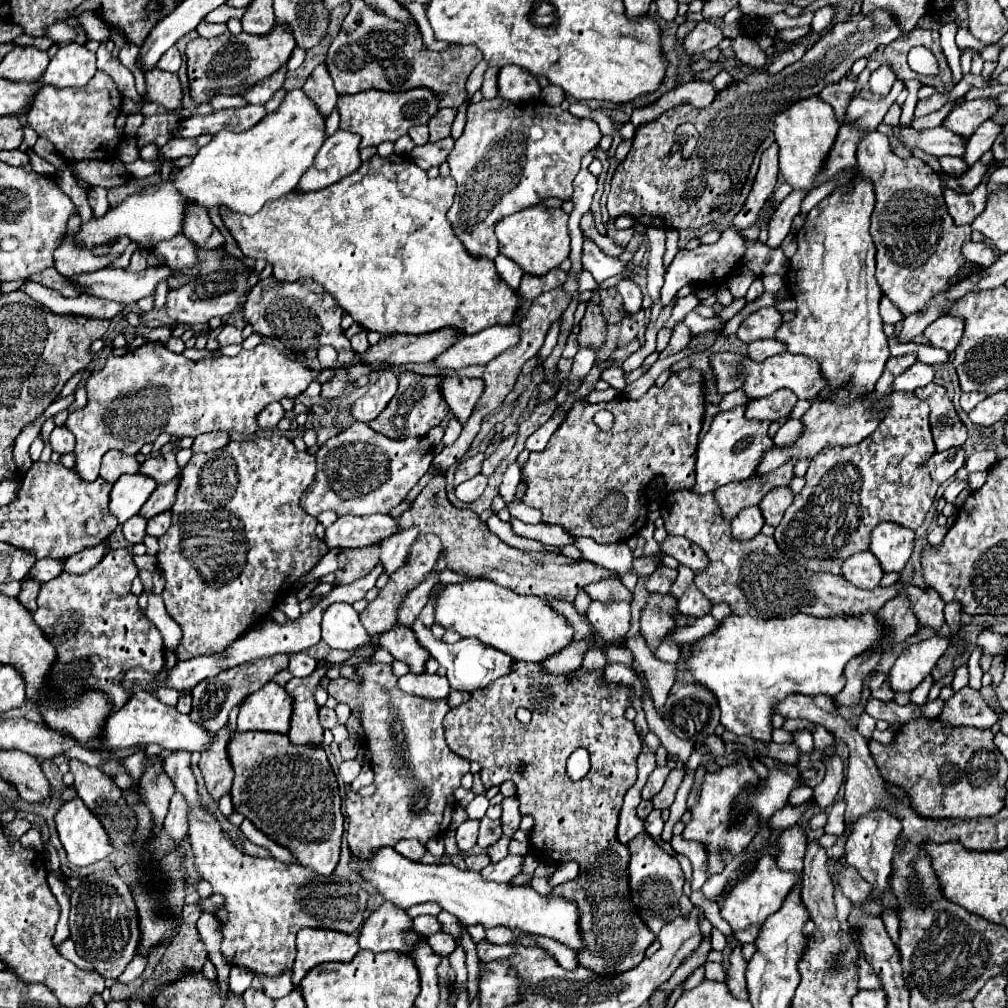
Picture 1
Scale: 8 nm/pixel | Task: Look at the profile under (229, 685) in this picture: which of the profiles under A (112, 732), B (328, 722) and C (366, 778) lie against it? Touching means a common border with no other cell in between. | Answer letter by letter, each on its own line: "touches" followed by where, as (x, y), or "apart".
A: touches (202, 724)
B: apart
C: apart

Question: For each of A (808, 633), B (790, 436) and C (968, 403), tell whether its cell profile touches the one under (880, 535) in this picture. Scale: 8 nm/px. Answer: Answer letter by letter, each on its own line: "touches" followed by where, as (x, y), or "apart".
A: apart
B: apart
C: apart

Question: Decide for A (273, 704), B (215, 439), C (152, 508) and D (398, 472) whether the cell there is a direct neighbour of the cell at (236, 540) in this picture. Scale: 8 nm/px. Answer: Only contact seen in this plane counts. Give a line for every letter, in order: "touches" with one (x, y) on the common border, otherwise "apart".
A: apart
B: touches (212, 450)
C: touches (175, 493)
D: touches (307, 488)

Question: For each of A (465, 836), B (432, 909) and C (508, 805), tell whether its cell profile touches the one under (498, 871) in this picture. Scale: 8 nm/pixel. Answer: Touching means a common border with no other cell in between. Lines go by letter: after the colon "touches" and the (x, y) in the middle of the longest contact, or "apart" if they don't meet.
A: apart
B: apart
C: apart

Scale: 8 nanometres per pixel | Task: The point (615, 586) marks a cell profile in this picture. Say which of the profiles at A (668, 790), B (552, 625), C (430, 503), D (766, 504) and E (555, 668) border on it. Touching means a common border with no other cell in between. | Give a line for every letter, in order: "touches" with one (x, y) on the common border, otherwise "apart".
A: apart
B: apart
C: touches (600, 580)
D: apart
E: apart

